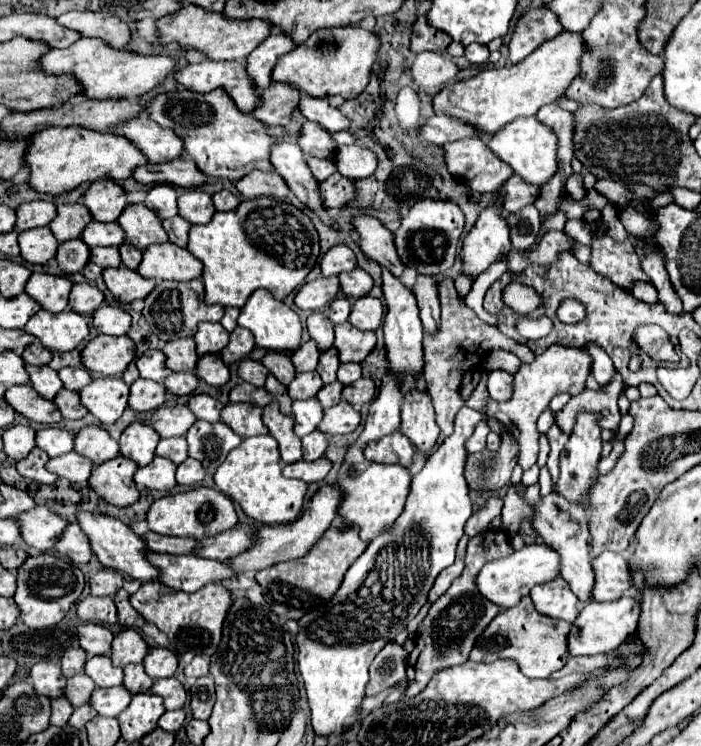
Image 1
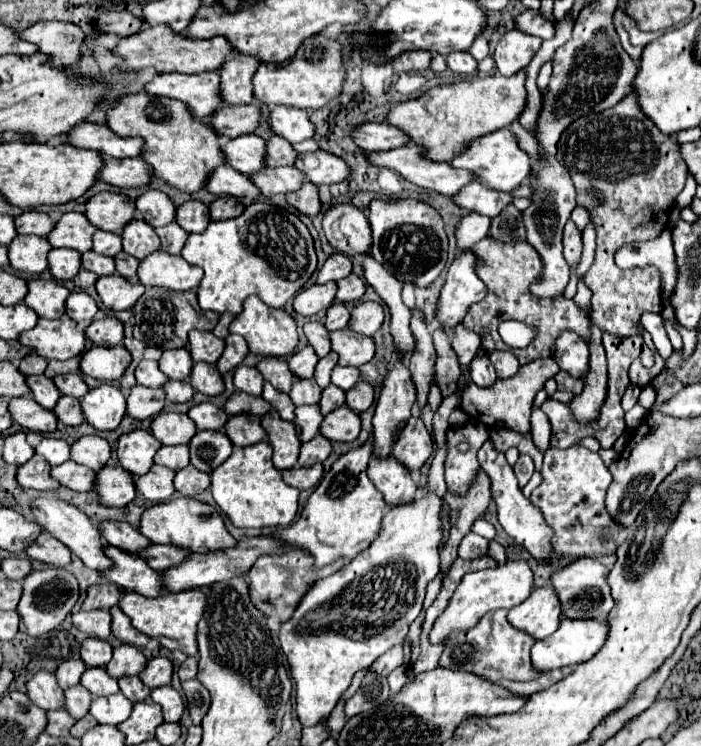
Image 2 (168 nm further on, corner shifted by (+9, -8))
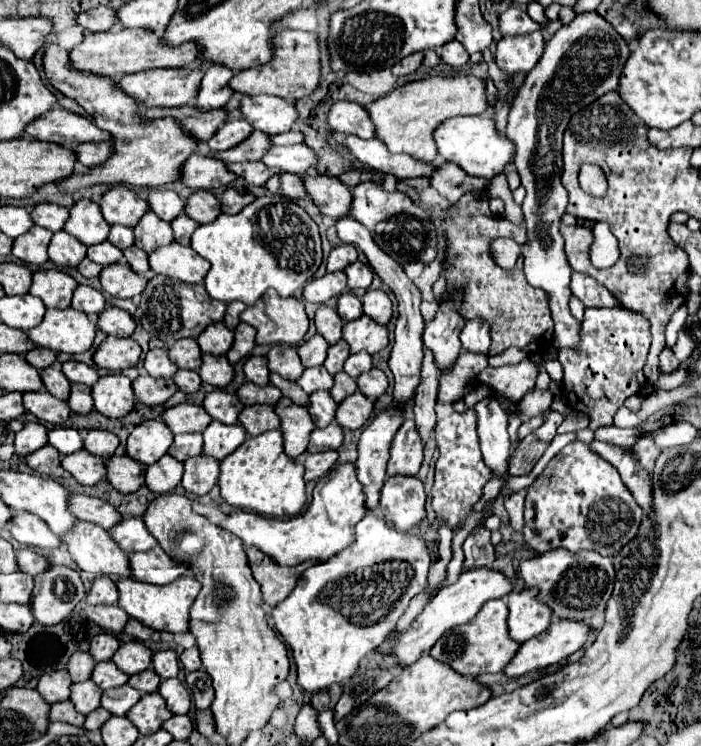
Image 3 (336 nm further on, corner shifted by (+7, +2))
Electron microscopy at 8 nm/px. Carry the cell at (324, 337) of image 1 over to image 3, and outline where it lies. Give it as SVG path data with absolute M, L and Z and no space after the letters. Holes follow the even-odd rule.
M320 306L314 318L314 324L318 328L318 332L324 336L324 340L328 344L336 344L342 338L342 318L338 316L338 312L330 306Z

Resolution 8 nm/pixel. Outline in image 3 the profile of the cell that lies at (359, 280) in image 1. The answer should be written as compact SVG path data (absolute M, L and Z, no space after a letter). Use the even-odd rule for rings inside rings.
M354 262L350 266L346 266L344 270L348 274L348 288L350 290L356 290L356 288L368 288L372 284L372 278L374 278L374 272L368 264L364 262Z

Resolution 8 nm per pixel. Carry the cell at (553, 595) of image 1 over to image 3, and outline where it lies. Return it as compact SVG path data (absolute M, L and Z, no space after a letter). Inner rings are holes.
M538 590L512 592L508 596L508 634L516 642L526 642L544 632L552 620L552 612L536 598Z

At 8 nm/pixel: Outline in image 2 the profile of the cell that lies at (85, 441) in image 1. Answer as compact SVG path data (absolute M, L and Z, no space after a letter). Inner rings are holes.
M82 436L72 444L72 460L92 468L94 472L108 462L110 454L110 444L100 436Z

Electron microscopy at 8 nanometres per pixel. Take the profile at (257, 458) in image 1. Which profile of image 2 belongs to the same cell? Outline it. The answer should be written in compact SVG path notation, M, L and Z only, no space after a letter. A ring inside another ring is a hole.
M258 442L248 448L234 448L232 458L212 472L210 490L214 502L238 528L288 526L298 512L300 490L282 482L282 474L272 466L270 456L272 446L268 442Z

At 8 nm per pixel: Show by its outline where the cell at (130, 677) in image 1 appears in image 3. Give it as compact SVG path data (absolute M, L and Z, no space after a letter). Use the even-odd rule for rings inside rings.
M148 668L148 670L140 672L140 674L130 676L128 684L130 684L132 688L140 690L142 694L146 694L146 692L156 692L156 690L158 690L158 684L160 684L160 676L158 676L152 668Z

